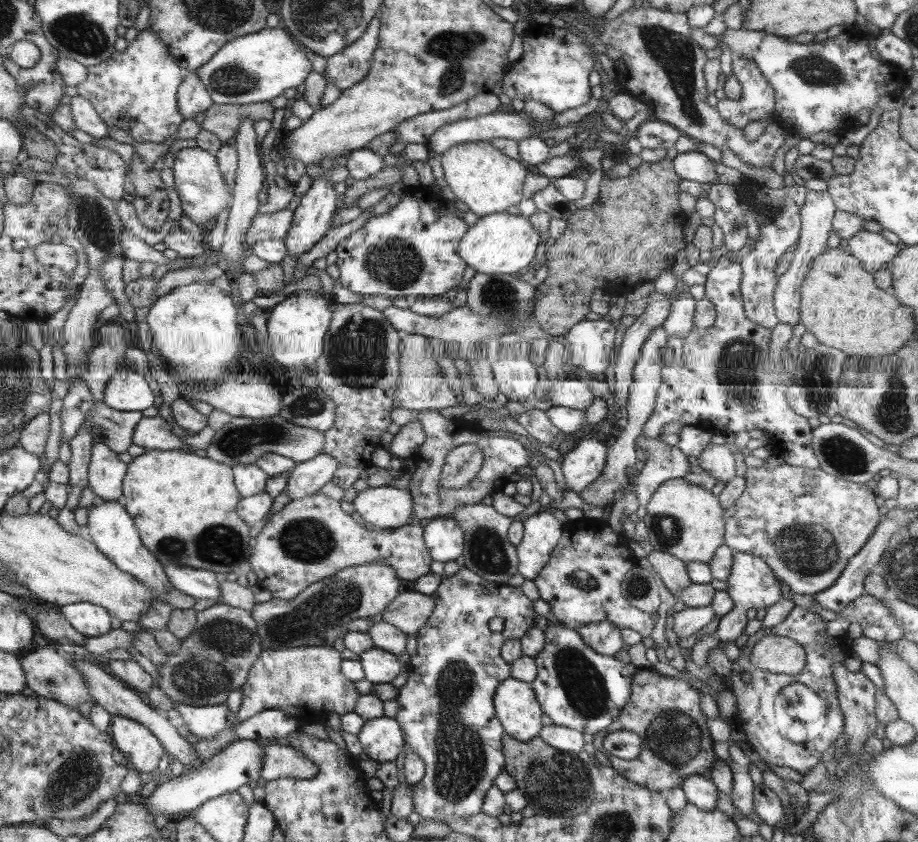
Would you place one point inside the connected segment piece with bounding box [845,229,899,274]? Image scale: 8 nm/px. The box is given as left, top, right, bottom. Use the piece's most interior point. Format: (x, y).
(873, 250)

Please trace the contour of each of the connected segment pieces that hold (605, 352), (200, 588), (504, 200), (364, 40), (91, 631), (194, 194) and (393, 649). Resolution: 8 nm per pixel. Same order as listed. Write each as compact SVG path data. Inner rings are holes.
M605 317L598 320L583 319L564 335L569 342L571 358L569 364L579 369L584 376L605 372L613 356L615 328L605 322Z
M165 561L162 562L162 567L175 590L186 593L187 596L194 599L209 599L220 602L219 587L214 572Z
M467 142L451 147L438 157L443 167L447 187L455 195L455 200L463 202L477 217L505 212L510 206L517 206L523 198L521 188L527 170L506 154L499 153L490 142Z
M377 12L362 32L361 38L338 54L326 58L326 80L333 78L337 88L345 90L365 78L370 69L373 51L376 50L379 25Z
M90 602L66 604L58 608L65 619L85 637L107 635L111 630L111 614L107 608Z
M183 148L175 154L172 168L174 190L181 202L182 213L199 227L203 227L210 219L216 218L223 208L230 206L232 188L223 181L222 170L219 170L215 156L195 148Z
M380 615L369 617L371 625L366 634L371 639L373 647L385 650L387 653L393 653L396 657L405 652L406 635L400 632L395 625L383 622Z

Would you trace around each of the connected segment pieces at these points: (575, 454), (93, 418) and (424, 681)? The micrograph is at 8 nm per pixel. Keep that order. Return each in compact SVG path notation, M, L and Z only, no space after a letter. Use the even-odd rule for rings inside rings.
M589 436L581 439L560 462L566 488L576 493L583 491L602 474L603 464L606 464L605 446Z
M96 401L88 412L94 444L106 444L113 452L127 452L134 443L135 428L141 411L123 412L105 401Z
M464 566L459 569L453 576L442 576L440 583L437 585L437 588L435 589L435 592L433 592L432 597L434 599L434 610L431 611L431 614L427 617L427 622L425 625L423 625L423 628L421 631L419 631L416 634L416 641L417 641L417 652L415 652L415 656L409 657L408 665L409 667L409 675L411 676L409 679L407 679L404 686L401 688L401 692L398 694L396 698L397 704L397 713L394 716L395 720L399 721L399 724L402 725L403 734L406 736L407 744L409 744L409 752L412 752L413 754L416 754L416 756L423 762L424 765L424 776L421 778L421 781L417 784L414 784L411 786L412 791L412 805L413 805L413 811L417 812L417 814L420 816L420 818L423 818L425 820L434 820L435 822L441 822L445 823L450 816L454 816L454 818L459 818L462 816L465 818L466 816L475 816L482 810L482 802L483 799L486 796L486 792L490 790L491 786L494 784L494 780L498 777L498 775L503 771L503 768L505 767L505 761L503 761L503 753L502 753L502 736L505 734L505 730L502 728L502 724L498 721L498 717L494 715L494 692L497 690L500 683L502 683L502 680L505 680L509 678L510 676L510 668L509 665L502 660L501 656L501 650L503 646L503 642L507 640L507 638L511 638L511 640L519 640L521 637L524 636L524 634L531 628L531 625L534 623L534 617L533 617L533 610L532 610L532 600L530 597L527 597L525 593L522 592L521 588L513 587L511 585L507 584L499 584L495 581L488 581L487 579L484 579L482 576L479 576L478 573L471 572L470 570L467 570ZM492 618L501 618L503 619L503 630L501 632L491 632L488 628L489 620ZM420 691L429 691L431 694L427 694L427 698L423 700L423 702L427 702L427 704L405 704L405 702L421 702L421 696L419 696Z

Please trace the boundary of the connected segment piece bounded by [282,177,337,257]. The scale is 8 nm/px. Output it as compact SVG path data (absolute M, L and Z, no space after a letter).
M325 178L311 180L309 189L295 208L291 226L282 239L287 256L298 257L307 252L329 230L337 200L331 184Z

